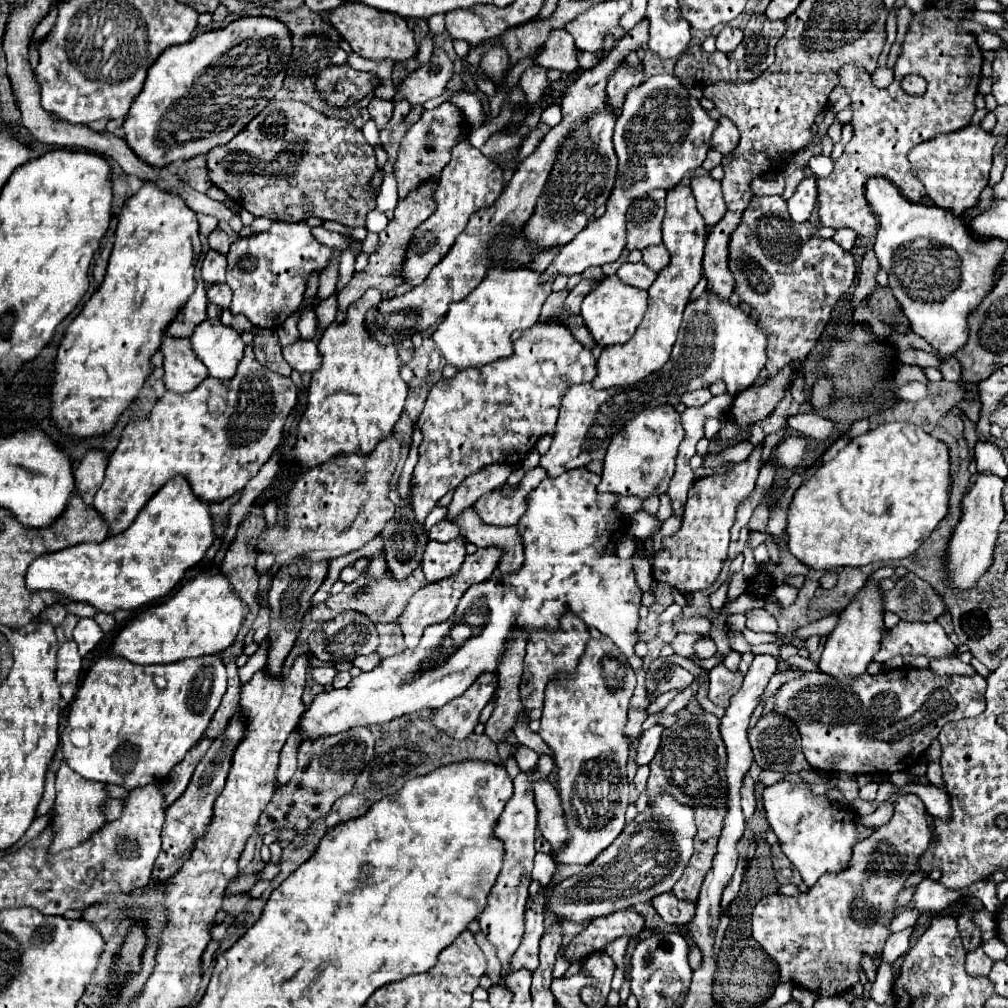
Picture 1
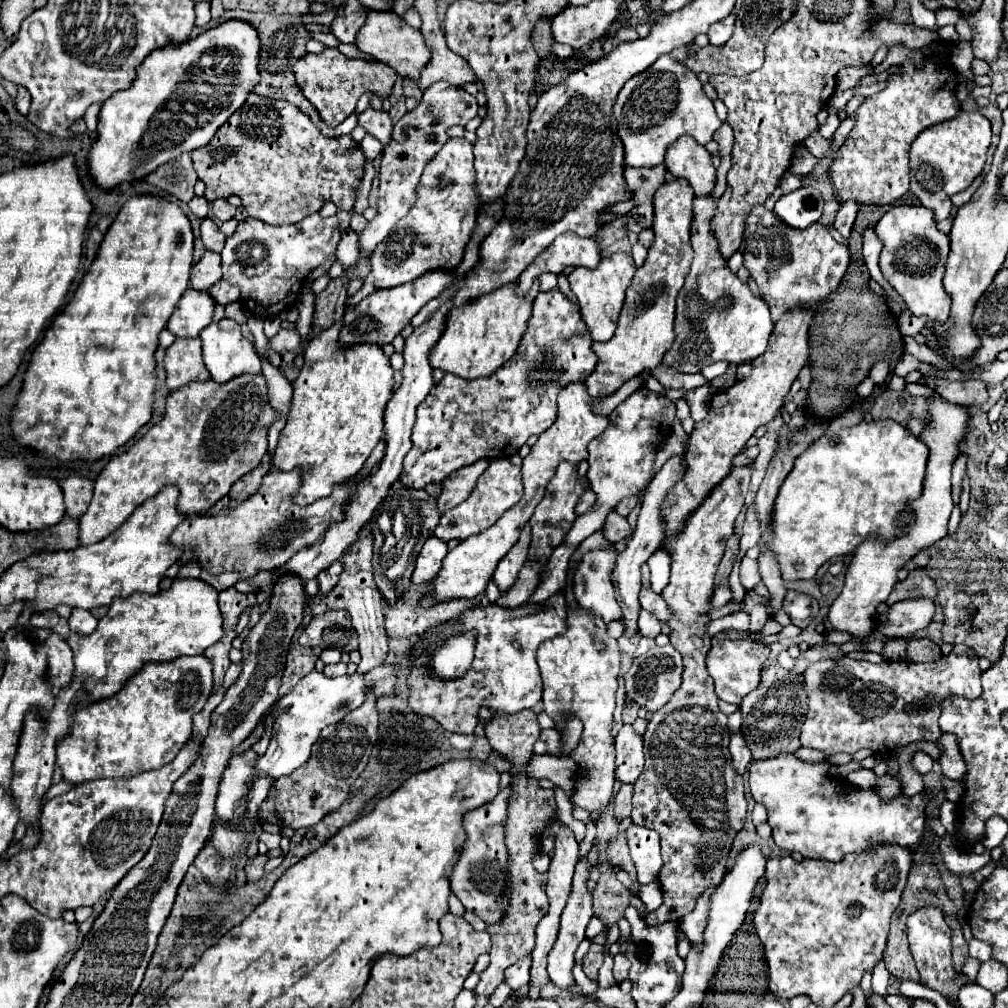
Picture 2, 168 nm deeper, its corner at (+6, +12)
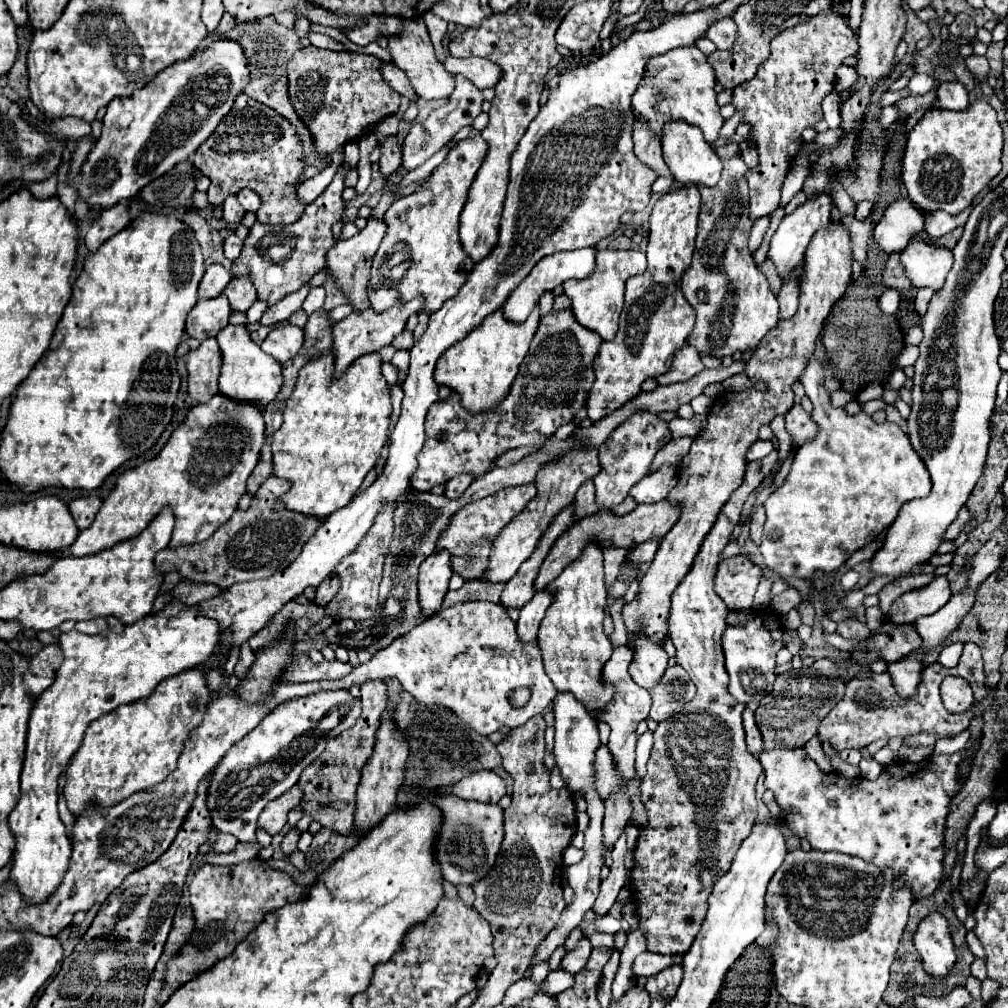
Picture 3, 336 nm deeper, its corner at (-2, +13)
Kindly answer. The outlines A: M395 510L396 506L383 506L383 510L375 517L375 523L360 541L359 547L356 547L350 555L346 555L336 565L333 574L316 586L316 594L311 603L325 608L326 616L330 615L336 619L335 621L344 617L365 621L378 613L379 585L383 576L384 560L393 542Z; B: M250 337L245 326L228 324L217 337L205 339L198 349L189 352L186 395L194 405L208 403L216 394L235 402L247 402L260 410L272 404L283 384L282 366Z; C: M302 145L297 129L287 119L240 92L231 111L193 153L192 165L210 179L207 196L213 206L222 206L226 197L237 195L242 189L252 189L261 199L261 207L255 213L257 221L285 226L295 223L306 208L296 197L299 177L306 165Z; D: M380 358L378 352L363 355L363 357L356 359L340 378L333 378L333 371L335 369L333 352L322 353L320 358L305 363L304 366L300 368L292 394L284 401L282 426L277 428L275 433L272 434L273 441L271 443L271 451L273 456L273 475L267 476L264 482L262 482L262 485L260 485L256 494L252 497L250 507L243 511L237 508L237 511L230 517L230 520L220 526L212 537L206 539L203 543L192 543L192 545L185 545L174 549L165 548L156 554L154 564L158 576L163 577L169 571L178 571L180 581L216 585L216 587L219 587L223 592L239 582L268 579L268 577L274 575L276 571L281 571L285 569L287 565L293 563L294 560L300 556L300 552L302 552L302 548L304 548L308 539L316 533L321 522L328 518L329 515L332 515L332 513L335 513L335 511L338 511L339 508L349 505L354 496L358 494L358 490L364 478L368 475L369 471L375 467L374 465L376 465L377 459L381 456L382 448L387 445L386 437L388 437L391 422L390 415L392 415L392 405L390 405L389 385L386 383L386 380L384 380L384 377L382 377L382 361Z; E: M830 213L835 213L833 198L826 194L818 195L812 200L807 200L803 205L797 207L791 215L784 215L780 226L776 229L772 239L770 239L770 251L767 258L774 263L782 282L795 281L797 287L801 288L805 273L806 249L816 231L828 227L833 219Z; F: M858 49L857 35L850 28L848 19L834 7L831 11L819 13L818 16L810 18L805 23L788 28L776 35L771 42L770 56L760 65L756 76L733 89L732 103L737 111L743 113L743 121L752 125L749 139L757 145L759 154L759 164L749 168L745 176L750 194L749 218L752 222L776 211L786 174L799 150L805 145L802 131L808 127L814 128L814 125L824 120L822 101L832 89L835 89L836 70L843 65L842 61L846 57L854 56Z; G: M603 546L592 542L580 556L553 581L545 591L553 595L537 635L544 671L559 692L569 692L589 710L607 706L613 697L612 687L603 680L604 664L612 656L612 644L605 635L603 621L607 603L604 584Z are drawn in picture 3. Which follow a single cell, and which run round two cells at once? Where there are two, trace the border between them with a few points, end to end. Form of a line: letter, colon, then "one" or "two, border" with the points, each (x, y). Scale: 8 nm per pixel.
A: two, border (332, 574), (339, 580), (339, 586), (336, 589), (335, 595), (325, 607)
B: two, border (215, 337), (221, 358), (220, 372), (217, 379), (217, 391), (219, 393)
C: one
D: two, border (273, 475), (290, 483), (279, 500), (289, 510), (314, 516), (320, 522)
E: one
F: one
G: one

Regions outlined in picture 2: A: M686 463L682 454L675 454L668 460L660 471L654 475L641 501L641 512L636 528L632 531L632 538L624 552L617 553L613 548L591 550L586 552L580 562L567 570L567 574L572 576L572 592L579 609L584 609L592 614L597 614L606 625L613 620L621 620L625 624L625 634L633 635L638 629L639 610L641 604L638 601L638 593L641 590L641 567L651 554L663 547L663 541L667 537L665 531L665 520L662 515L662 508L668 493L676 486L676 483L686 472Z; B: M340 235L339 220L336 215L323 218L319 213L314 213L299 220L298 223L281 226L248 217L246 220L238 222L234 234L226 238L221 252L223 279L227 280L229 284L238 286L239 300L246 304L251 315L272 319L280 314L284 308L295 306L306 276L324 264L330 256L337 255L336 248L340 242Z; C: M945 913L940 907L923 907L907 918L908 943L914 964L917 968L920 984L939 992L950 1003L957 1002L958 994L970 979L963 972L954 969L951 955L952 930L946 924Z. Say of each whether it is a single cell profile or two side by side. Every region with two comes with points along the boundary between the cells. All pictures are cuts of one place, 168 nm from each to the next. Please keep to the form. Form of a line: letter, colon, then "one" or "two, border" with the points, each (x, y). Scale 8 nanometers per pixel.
A: two, border (617, 553), (611, 573), (611, 582), (620, 607), (621, 619)
B: one
C: one

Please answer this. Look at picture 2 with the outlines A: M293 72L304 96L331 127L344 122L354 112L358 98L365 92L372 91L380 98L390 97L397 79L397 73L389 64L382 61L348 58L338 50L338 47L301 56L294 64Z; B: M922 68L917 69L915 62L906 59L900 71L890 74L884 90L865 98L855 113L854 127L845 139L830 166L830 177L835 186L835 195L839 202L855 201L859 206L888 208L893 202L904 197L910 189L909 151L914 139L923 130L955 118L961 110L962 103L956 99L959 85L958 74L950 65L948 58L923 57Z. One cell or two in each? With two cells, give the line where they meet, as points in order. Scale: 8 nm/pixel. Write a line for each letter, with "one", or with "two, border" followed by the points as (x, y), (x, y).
A: one
B: one

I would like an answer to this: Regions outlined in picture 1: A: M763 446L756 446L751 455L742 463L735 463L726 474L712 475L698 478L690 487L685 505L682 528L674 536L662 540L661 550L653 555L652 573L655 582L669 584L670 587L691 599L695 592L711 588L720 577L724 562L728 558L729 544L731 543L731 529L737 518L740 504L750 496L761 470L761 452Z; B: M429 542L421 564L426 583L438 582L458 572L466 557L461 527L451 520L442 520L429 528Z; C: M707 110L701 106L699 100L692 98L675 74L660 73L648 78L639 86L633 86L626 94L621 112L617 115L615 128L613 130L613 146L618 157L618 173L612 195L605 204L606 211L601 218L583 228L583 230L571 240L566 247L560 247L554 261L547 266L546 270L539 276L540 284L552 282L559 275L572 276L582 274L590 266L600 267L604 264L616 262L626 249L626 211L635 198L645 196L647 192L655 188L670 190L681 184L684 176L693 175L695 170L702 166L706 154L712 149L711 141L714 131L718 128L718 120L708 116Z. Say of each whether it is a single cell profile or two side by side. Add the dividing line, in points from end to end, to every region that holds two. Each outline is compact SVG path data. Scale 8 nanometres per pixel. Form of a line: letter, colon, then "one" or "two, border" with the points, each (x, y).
A: one
B: two, border (462, 537), (445, 542), (439, 542), (434, 539), (429, 540)
C: one

